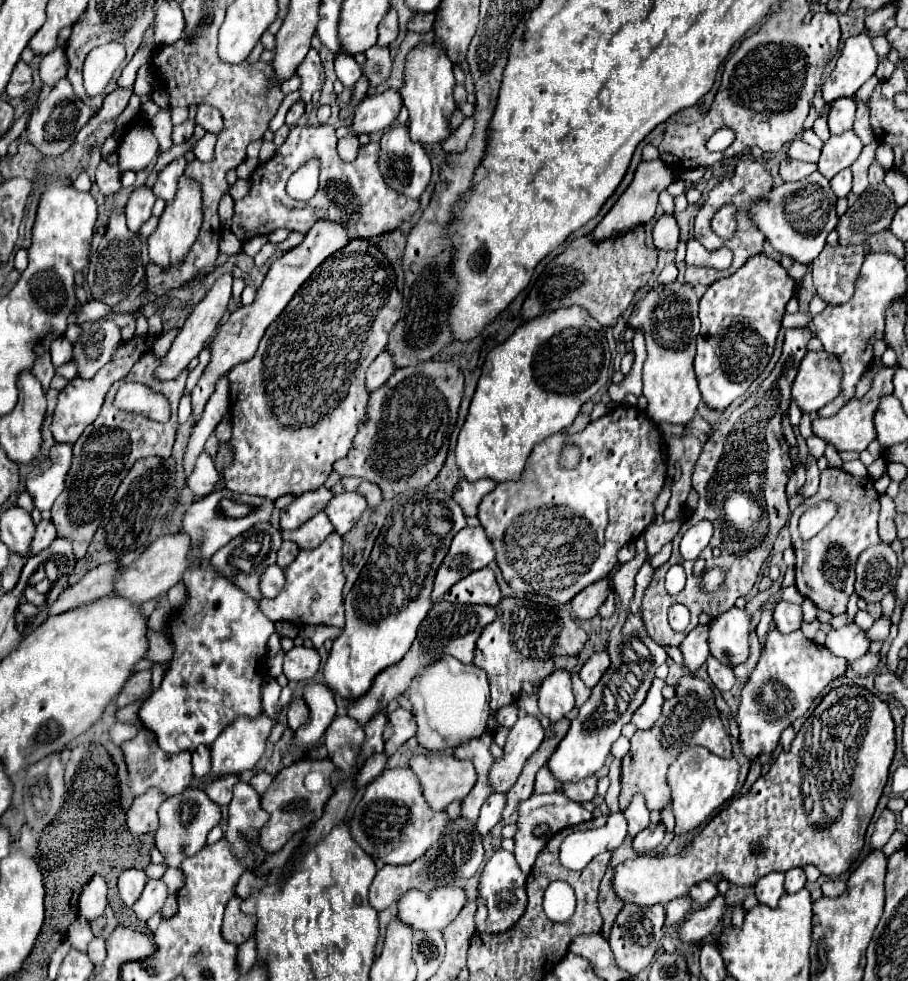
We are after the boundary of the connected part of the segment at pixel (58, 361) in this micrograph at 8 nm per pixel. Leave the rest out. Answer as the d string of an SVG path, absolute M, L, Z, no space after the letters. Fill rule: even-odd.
M62 337L62 339L58 339L58 343L52 343L52 353L50 355L52 355L52 363L56 367L60 367L60 365L64 365L72 359L72 345L68 343L66 337Z

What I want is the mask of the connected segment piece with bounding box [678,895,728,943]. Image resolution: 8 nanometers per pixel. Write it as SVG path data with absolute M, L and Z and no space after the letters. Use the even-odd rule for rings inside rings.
M718 895L704 909L698 909L688 919L684 919L684 923L678 927L678 937L688 943L706 939L708 933L712 933L722 923L726 909L724 895Z

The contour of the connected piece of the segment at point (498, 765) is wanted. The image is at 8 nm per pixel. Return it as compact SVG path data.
M526 715L524 719L518 719L514 727L510 729L504 757L496 759L492 767L492 785L496 791L508 791L512 783L516 783L524 761L540 747L544 739L544 729L534 715Z

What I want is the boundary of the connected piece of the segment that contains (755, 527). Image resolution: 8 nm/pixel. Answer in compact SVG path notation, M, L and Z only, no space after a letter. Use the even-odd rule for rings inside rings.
M788 329L786 339L784 339L782 357L778 359L778 363L772 369L772 373L768 375L768 379L764 379L760 383L760 387L738 409L734 409L732 415L728 419L724 419L718 425L718 429L704 443L704 449L702 449L700 457L694 465L694 471L692 471L692 487L698 491L700 501L698 501L696 511L690 515L690 519L684 521L680 533L684 533L686 529L690 529L692 525L696 525L702 519L712 521L714 537L708 545L708 551L712 547L718 547L722 551L722 555L716 559L716 565L720 569L724 569L726 577L724 577L722 585L712 593L702 591L698 581L690 583L690 561L682 561L682 555L678 551L678 543L680 543L682 535L678 533L676 539L672 541L674 543L672 557L662 567L658 567L654 571L652 581L646 587L642 603L640 603L640 613L642 613L646 633L658 645L680 645L682 639L698 625L698 615L702 611L708 611L710 617L718 617L724 611L732 609L736 599L746 595L752 589L764 561L768 559L768 555L772 551L772 545L774 545L778 533L760 533L760 527L762 527L760 525L760 499L758 499L760 495L756 495L756 487L760 487L760 471L756 471L756 475L754 475L754 463L756 465L764 463L764 443L768 445L768 451L780 453L780 459L788 457L788 455L784 455L776 435L782 435L782 419L792 403L792 383L798 373L800 361L808 351L806 345L808 345L810 337L812 337L810 329ZM674 563L684 563L684 567L688 571L686 587L678 595L670 595L664 587L664 573ZM674 603L686 605L692 615L692 621L683 632L670 631L670 625L668 625L668 609Z

